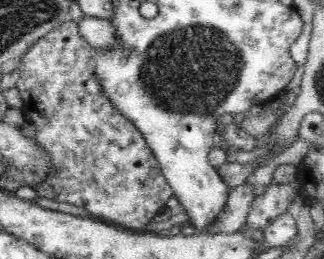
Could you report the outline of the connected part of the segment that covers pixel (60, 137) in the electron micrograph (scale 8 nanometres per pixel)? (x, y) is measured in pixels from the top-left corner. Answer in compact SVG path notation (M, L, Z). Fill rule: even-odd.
M72 19L61 23L34 44L20 66L17 88L24 101L21 109L26 123L36 128L34 142L47 155L53 169L44 177L34 192L62 203L84 207L95 217L104 217L126 228L141 230L150 219L166 208L173 188L159 169L158 161L140 131L126 120L103 95L101 86L92 74L91 45L80 36Z

